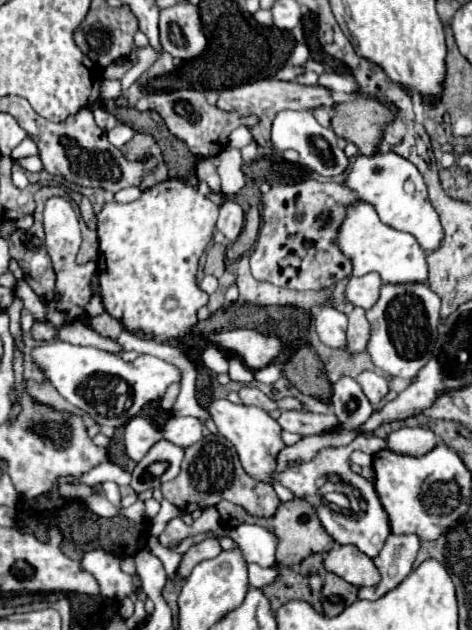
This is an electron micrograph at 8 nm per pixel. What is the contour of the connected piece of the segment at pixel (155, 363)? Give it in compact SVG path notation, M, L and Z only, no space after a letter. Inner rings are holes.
M63 341L41 343L31 349L33 365L47 375L51 385L75 407L89 413L99 425L121 427L133 419L143 405L163 397L171 383L179 383L183 371L153 355L139 355L133 363L123 363L115 357L93 347L79 347Z

